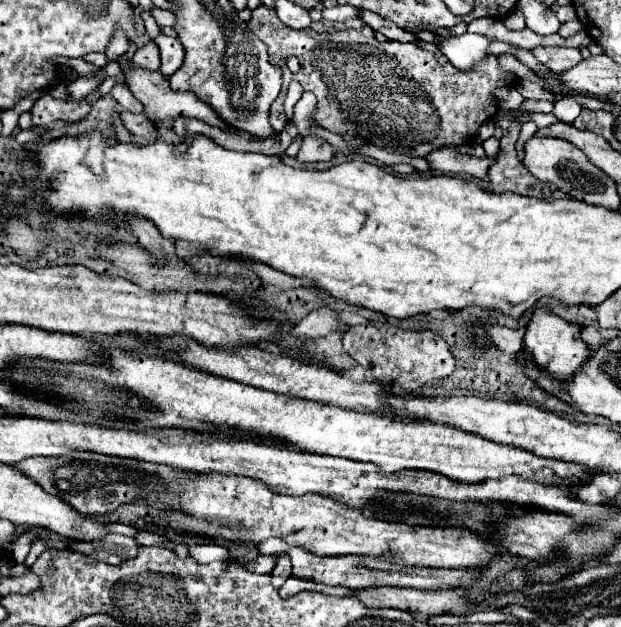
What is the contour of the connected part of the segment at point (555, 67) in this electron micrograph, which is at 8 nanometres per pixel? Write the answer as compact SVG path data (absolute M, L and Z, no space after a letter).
M537 46L531 50L533 56L549 66L553 72L565 72L565 68L571 68L573 64L579 64L583 60L581 50L577 48L555 48L555 46Z

